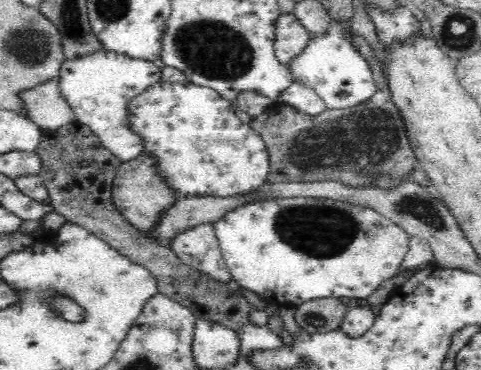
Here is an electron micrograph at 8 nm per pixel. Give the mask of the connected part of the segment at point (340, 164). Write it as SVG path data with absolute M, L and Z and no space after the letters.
M373 66L373 76L379 78L379 86L366 103L351 108L327 109L317 116L311 116L284 102L275 101L259 116L251 117L249 126L262 136L268 148L270 172L266 182L335 181L351 187L373 187L379 180L383 180L383 176L388 180L412 180L412 173L418 163L407 138L403 117L391 98L389 83L381 68Z

